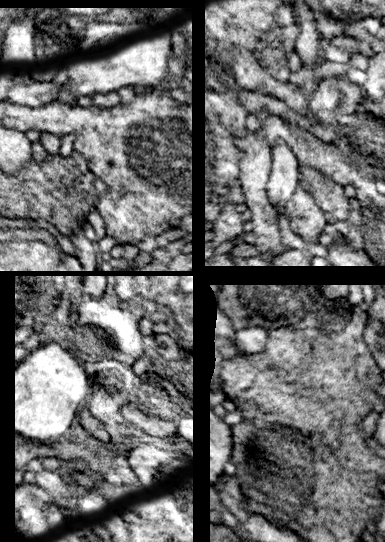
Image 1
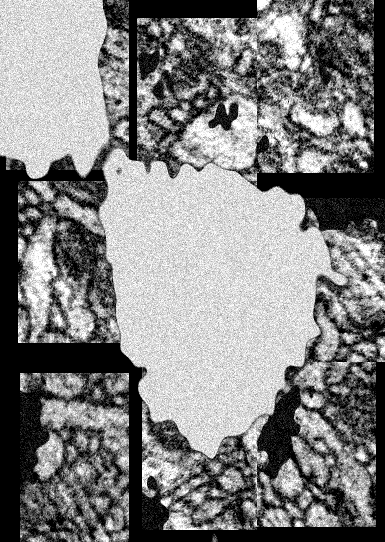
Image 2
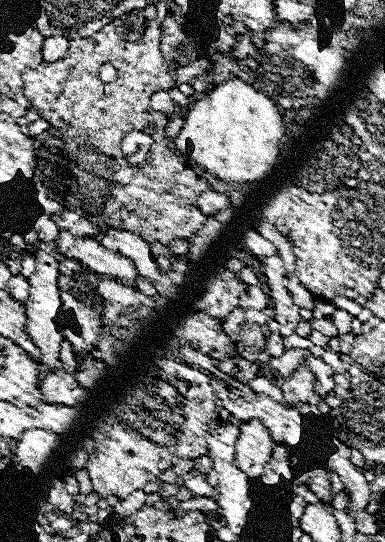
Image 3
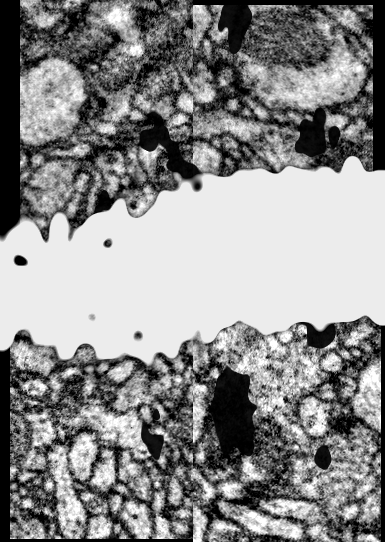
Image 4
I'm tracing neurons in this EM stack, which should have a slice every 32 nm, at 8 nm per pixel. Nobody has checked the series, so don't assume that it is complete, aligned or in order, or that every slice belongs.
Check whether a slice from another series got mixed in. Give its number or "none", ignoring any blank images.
none

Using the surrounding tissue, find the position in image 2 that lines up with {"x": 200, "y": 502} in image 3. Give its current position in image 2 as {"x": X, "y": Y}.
{"x": 234, "y": 497}

